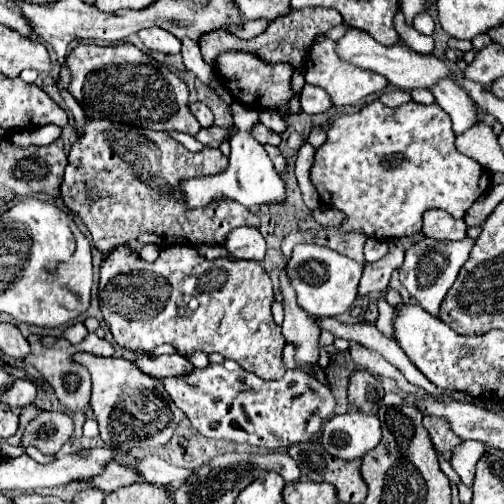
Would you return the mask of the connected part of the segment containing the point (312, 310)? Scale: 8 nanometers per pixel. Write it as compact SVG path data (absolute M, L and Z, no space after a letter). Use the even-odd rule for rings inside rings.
M298 244L292 250L292 256L286 264L286 274L290 278L292 288L296 290L298 304L310 316L330 316L330 318L344 314L354 304L362 270L364 264L354 262L344 254L338 254L330 248L316 244Z

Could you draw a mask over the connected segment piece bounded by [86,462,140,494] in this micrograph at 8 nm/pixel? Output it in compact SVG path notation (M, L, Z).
M108 462L102 470L102 474L94 476L94 478L88 478L86 482L90 482L94 488L102 490L102 492L112 492L112 490L118 490L122 486L130 486L134 482L138 482L140 476L132 470L132 468L126 468L126 466L120 466L120 464L114 464L114 462Z

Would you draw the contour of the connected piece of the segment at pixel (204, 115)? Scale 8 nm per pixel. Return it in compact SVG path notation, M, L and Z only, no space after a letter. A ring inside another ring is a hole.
M194 102L194 104L190 104L190 110L192 110L194 118L200 122L202 128L210 128L210 126L214 126L214 116L212 116L212 112L210 112L210 108L208 108L206 104L202 104L202 102Z

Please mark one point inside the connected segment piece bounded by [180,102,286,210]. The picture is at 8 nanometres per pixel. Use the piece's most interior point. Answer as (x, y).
(251, 180)

